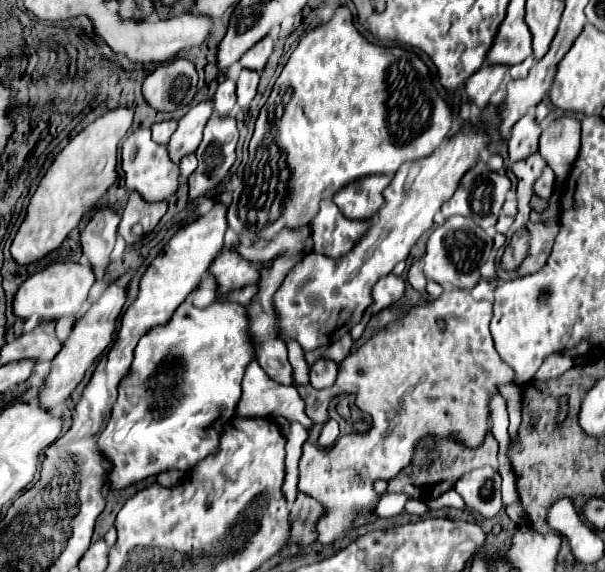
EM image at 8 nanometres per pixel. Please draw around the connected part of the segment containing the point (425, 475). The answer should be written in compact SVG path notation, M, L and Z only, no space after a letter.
M488 431L486 437L484 437L484 443L476 449L470 449L470 447L464 447L458 439L440 439L436 443L432 443L432 447L440 453L440 459L432 465L426 465L422 463L420 457L414 457L414 463L410 463L408 467L404 467L394 479L388 481L388 493L406 493L408 499L424 499L424 501L430 501L430 499L436 499L440 497L442 493L446 493L448 489L452 489L452 485L468 471L476 469L476 465L500 465L498 463L498 441L494 439L494 435Z

